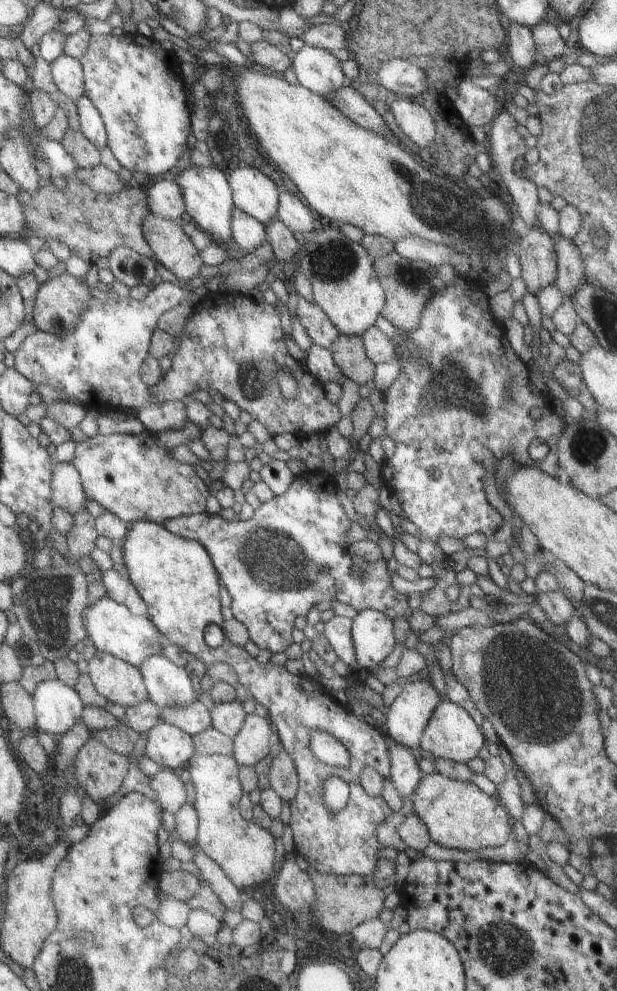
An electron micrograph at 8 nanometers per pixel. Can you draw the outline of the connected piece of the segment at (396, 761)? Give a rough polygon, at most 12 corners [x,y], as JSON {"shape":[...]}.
{"shape":[[385,733],[387,779],[404,798],[424,773],[412,750]]}

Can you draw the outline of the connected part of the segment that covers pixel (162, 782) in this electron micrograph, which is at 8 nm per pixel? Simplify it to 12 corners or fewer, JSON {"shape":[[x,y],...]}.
{"shape":[[161,768],[148,777],[163,811],[185,804],[179,771]]}

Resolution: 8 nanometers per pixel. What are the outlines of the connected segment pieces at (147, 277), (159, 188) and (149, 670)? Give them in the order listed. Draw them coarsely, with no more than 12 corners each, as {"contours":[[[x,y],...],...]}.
{"contours":[[[124,246],[106,258],[114,280],[148,285],[156,274],[150,258]],[[171,174],[145,190],[149,214],[178,219],[181,191]],[[163,655],[138,666],[147,699],[158,707],[198,701],[183,667]]]}

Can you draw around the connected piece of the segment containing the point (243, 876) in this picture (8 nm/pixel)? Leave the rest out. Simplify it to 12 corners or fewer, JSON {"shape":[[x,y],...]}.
{"shape":[[195,753],[185,769],[198,816],[190,848],[235,888],[277,865],[275,839],[239,812],[233,757]]}

